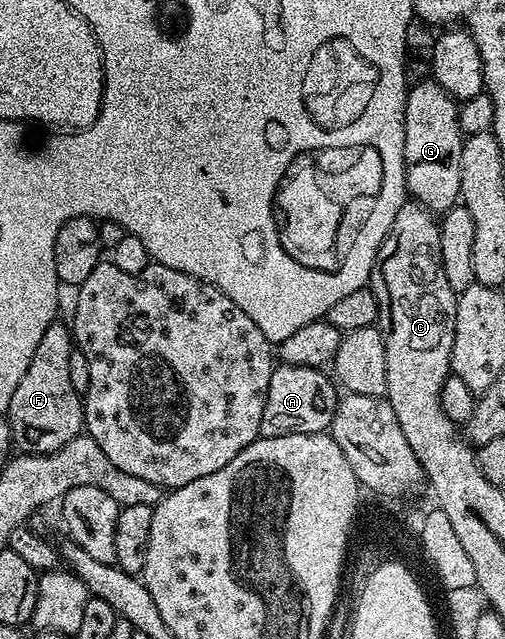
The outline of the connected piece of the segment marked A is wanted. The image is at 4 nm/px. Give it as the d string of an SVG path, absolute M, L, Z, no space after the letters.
M279 362L272 373L272 381L268 381L264 417L260 417L260 436L267 439L289 435L321 435L331 426L339 400L339 388L325 370Z

